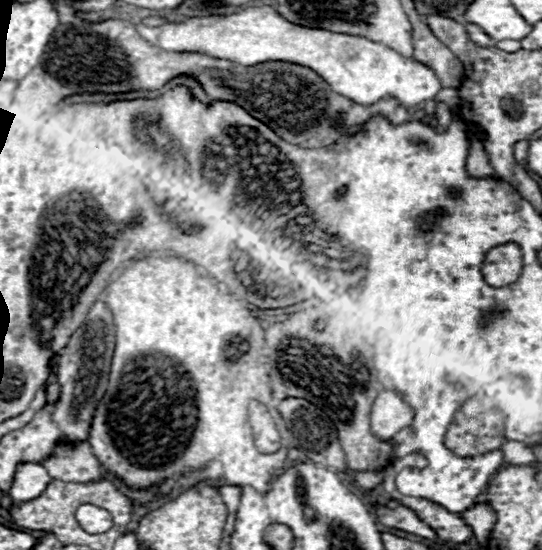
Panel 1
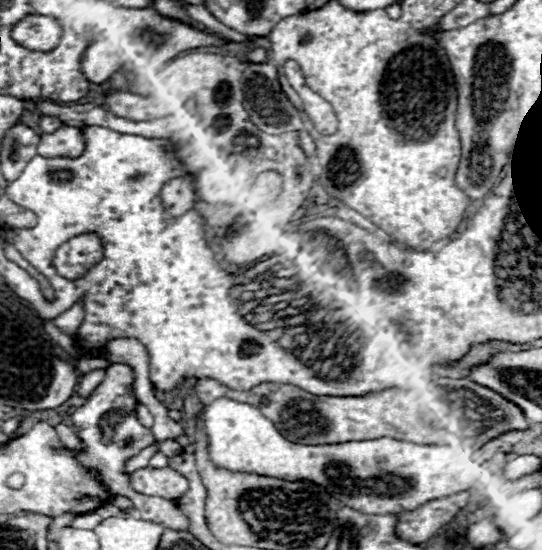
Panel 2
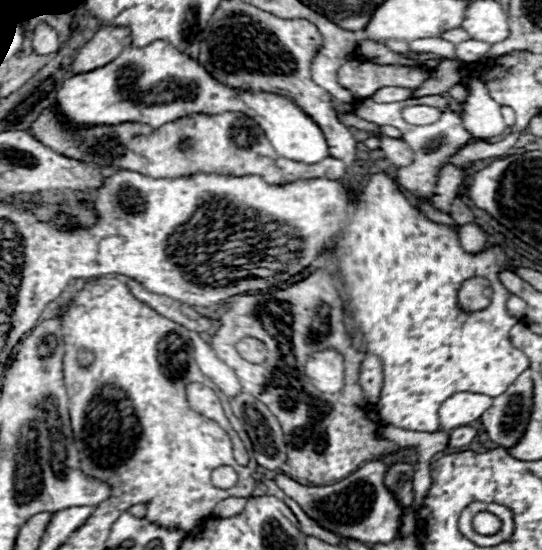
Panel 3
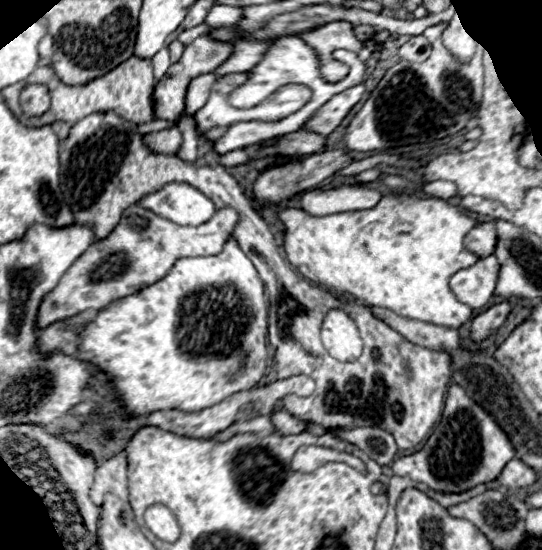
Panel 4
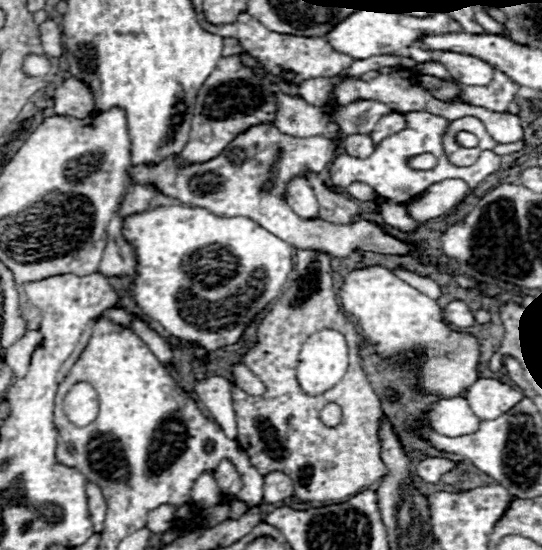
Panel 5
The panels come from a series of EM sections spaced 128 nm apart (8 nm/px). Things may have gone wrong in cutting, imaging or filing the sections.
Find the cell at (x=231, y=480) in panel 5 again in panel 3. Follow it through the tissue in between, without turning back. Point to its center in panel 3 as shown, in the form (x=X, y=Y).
(x=203, y=400)

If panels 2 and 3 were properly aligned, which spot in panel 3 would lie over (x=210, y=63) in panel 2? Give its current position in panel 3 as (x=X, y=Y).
(x=308, y=472)

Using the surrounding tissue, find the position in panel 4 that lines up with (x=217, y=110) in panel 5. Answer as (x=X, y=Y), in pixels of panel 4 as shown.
(x=88, y=197)

